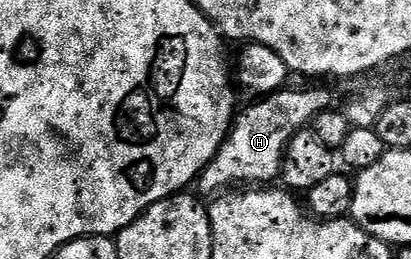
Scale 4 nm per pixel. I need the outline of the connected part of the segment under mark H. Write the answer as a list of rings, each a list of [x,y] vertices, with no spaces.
[[[285,87],[279,93],[257,100],[245,113],[243,110],[235,118],[232,132],[198,178],[201,194],[216,195],[229,187],[240,187],[245,183],[272,183],[275,177],[277,180],[281,176],[284,152],[292,136],[315,122],[318,114],[334,105],[328,89],[292,88]]]

